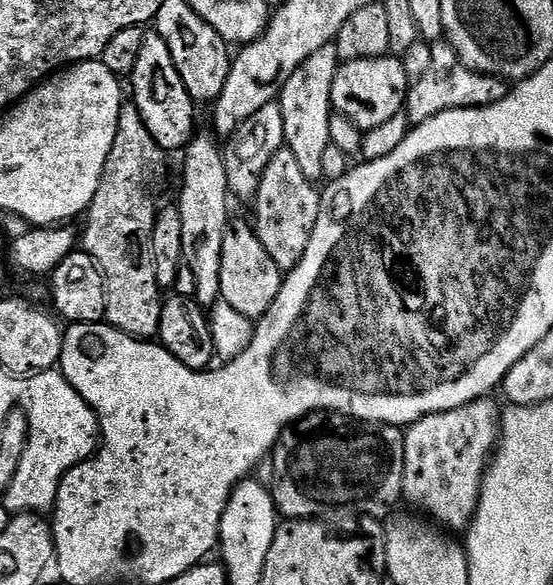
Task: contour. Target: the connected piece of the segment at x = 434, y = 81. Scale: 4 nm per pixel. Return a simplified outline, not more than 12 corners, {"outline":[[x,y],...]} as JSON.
{"outline":[[448,42],[412,81],[404,115],[416,126],[509,95],[500,76],[473,72]]}

